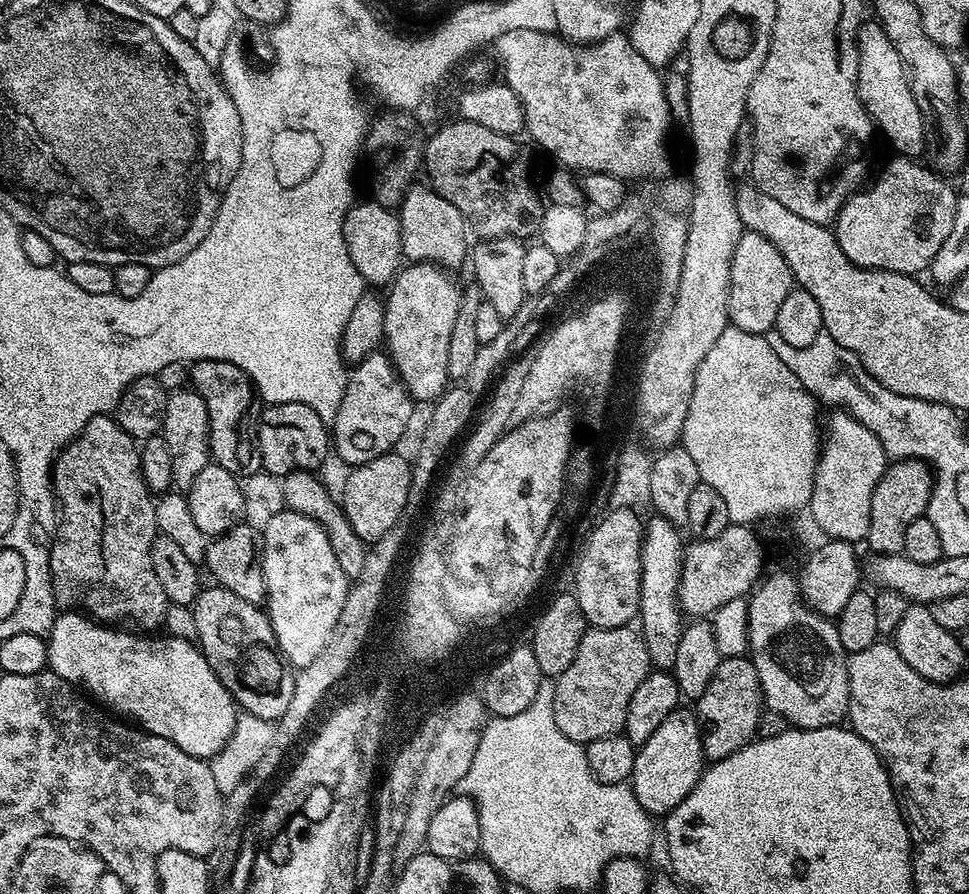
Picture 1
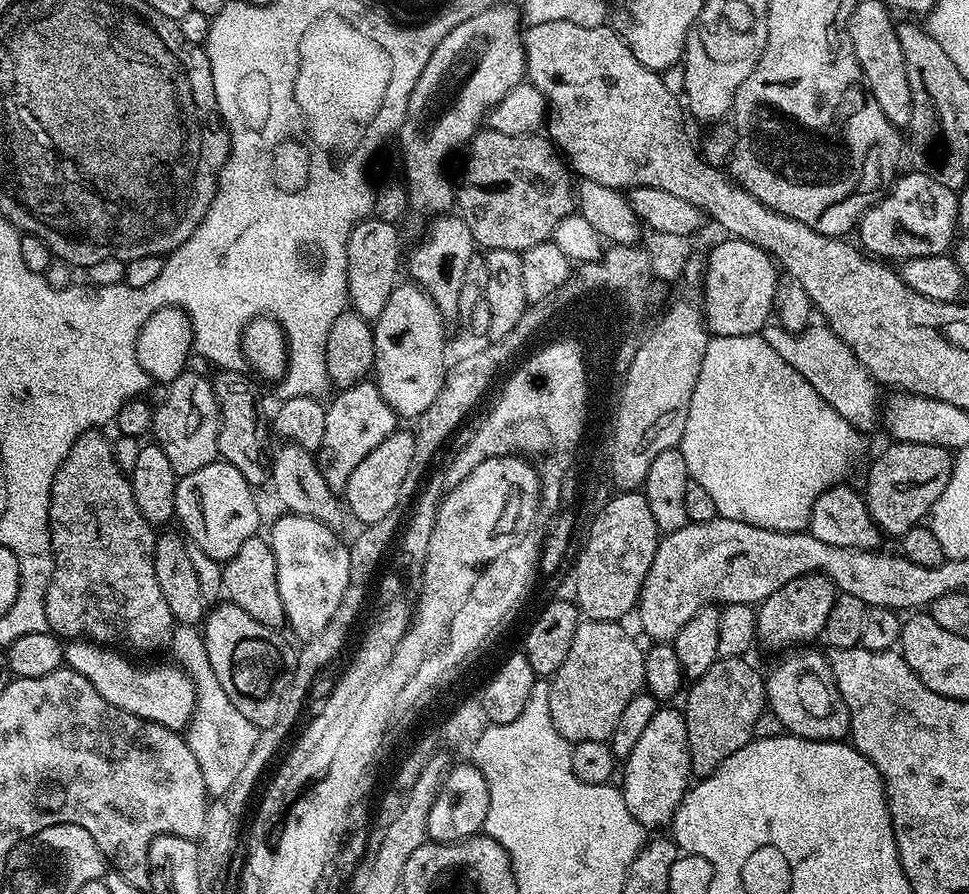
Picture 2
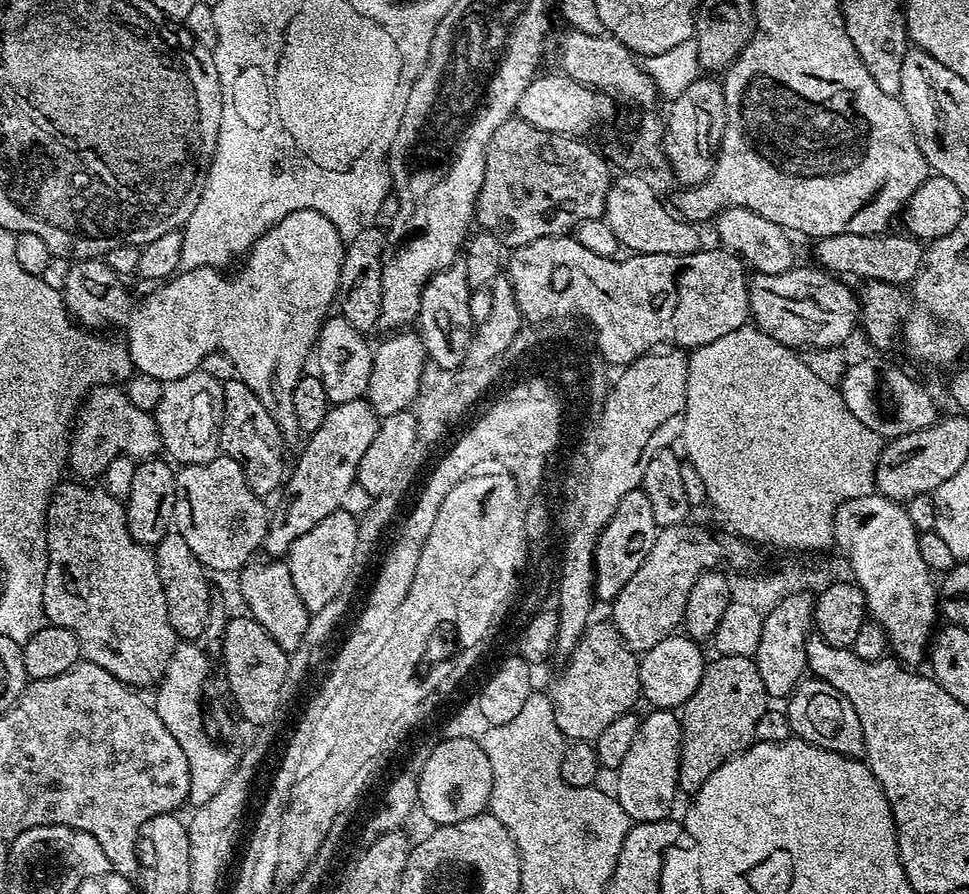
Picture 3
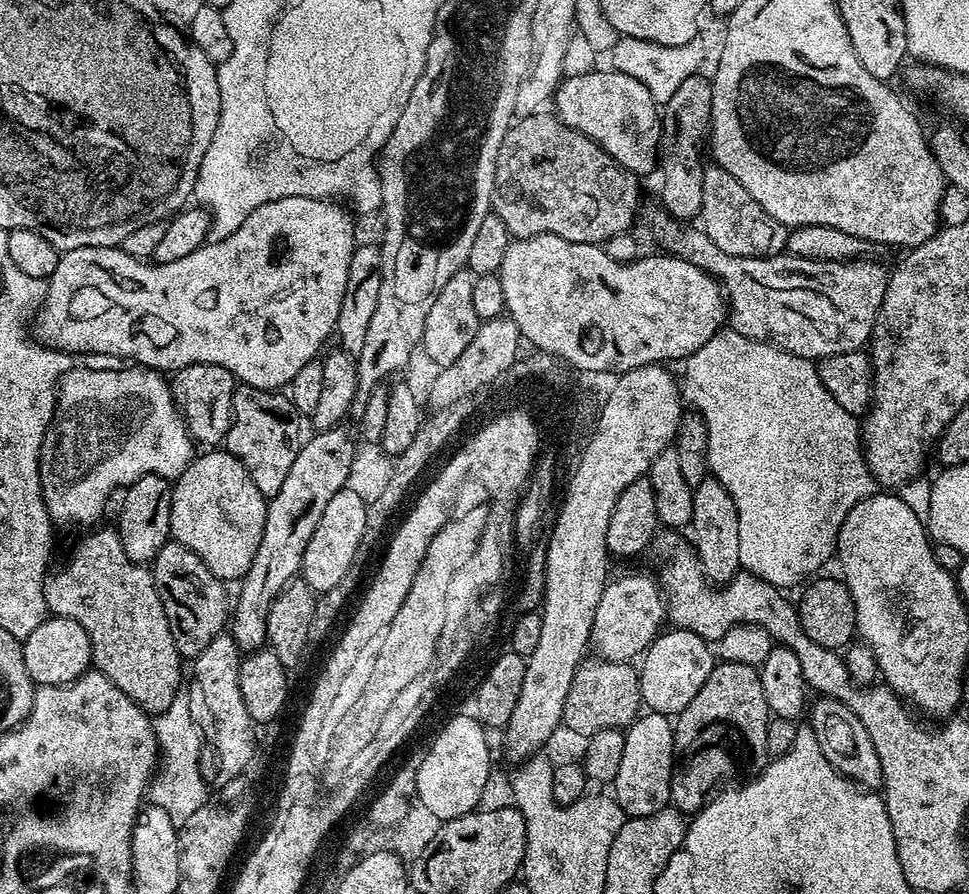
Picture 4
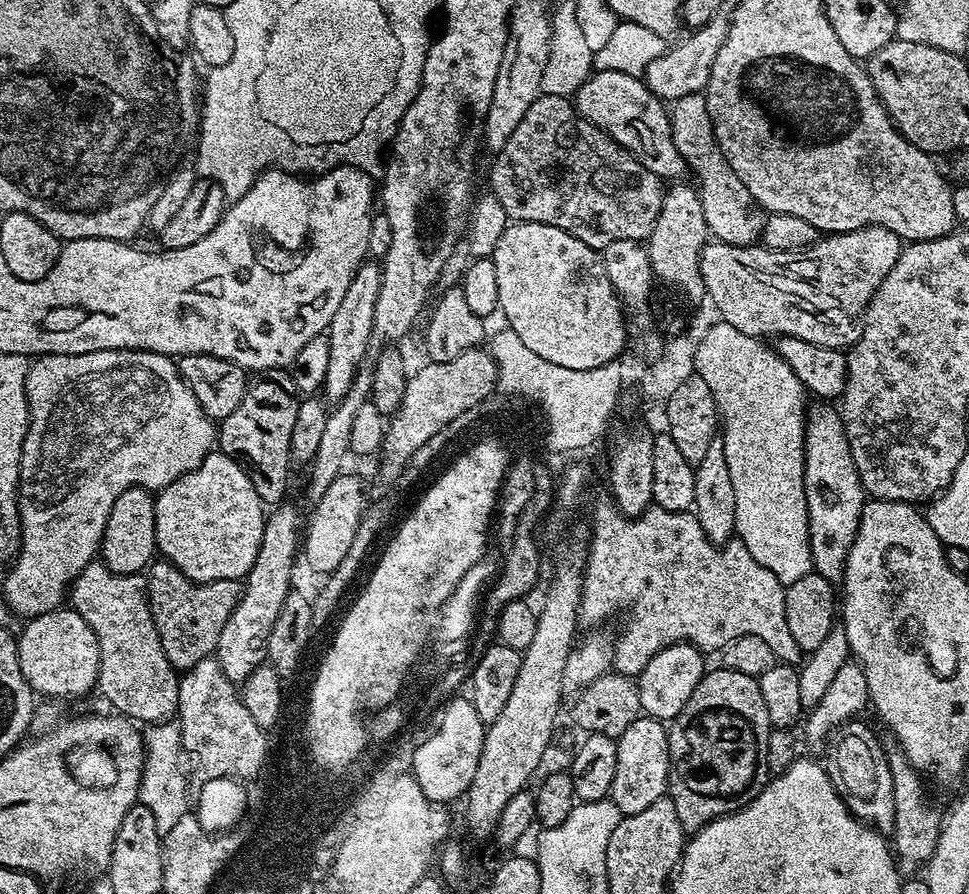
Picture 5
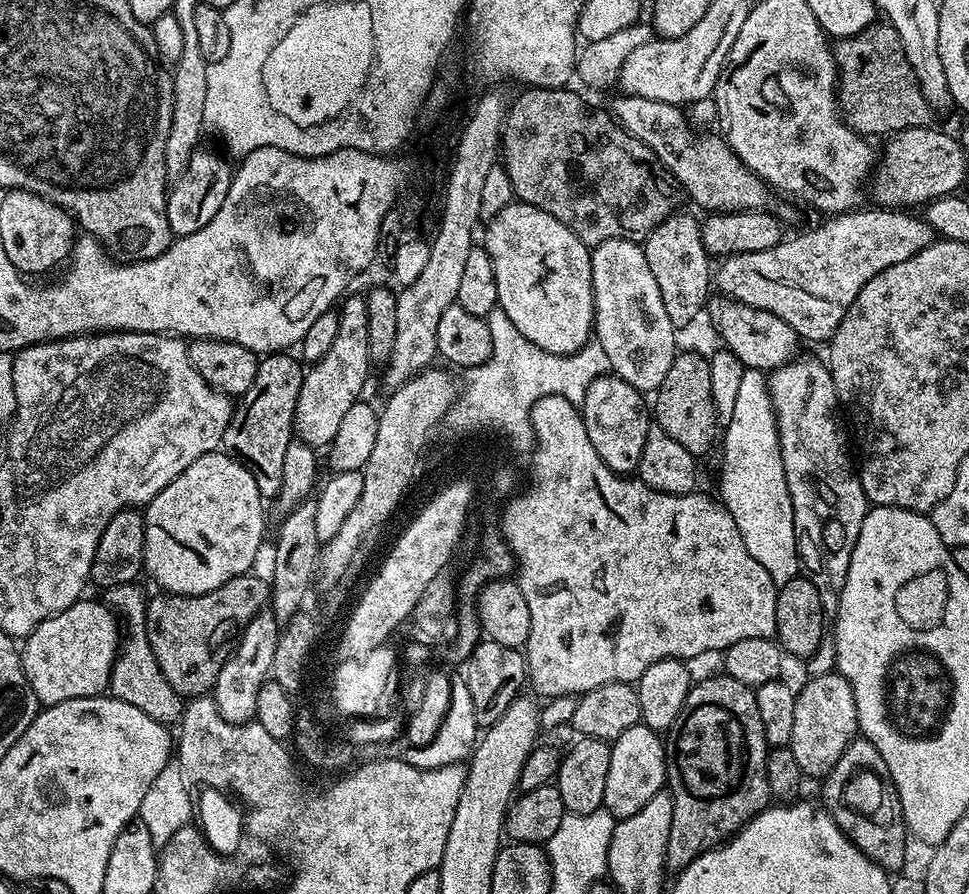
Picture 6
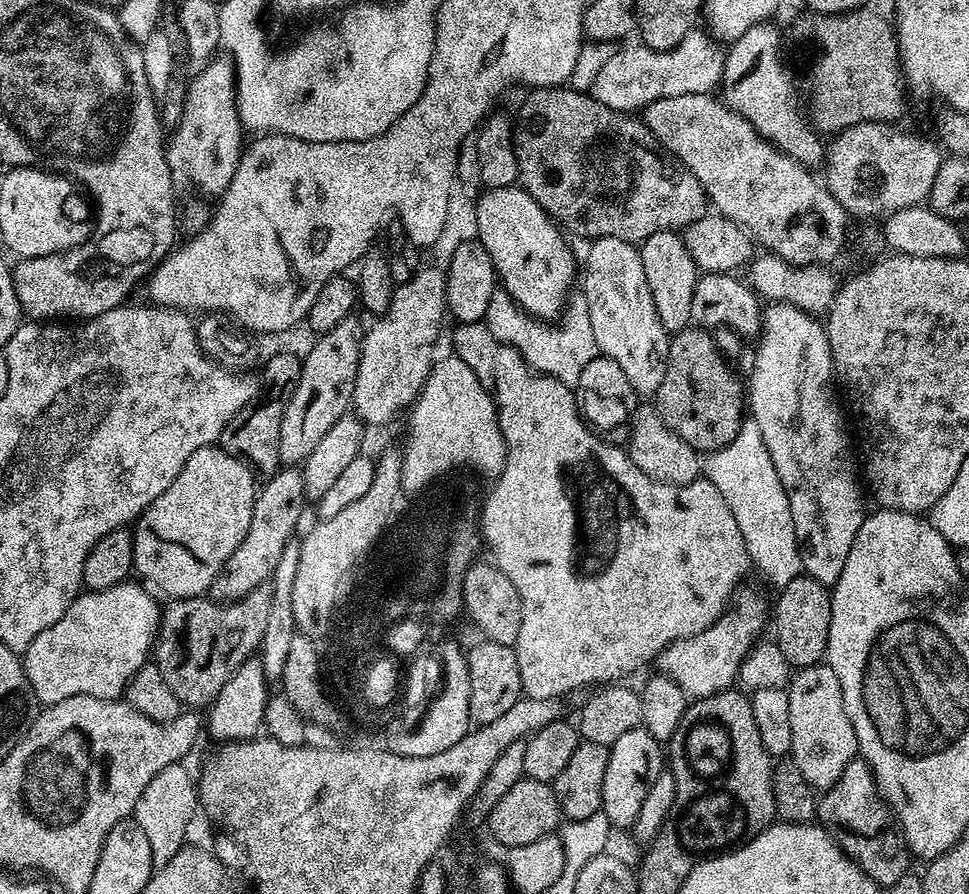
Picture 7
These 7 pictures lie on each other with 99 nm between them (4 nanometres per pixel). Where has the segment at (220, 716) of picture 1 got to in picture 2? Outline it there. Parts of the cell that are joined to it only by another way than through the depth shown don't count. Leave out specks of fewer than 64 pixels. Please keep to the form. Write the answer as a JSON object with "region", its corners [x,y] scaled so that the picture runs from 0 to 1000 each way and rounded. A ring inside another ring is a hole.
{"region":[[[78,714],[67,724],[66,743],[85,754],[85,758],[89,758],[89,763],[93,763],[97,772],[114,785],[114,790],[122,790],[122,794],[130,794],[142,803],[163,808],[172,814],[193,815],[198,806],[198,793],[202,791],[202,768],[190,748],[178,740],[139,743],[127,733],[131,734],[127,728]]]}

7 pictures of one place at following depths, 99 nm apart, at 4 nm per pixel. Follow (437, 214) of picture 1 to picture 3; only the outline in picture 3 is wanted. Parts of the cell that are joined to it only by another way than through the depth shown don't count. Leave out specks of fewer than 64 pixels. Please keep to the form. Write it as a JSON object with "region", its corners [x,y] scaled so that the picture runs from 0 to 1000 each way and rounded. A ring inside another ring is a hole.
{"region":[[[475,289],[438,317],[431,355],[431,375],[438,384],[441,402],[445,406],[447,403],[454,411],[452,413],[455,417],[464,417],[480,411],[483,402],[483,388],[489,370],[485,351],[487,324],[481,311],[481,298]]]}

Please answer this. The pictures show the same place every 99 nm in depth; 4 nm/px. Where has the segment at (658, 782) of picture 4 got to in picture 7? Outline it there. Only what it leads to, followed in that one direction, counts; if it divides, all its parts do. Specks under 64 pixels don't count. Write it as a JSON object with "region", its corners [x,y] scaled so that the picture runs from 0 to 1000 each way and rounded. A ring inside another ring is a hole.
{"region":[[[663,812],[642,821],[638,830],[630,833],[625,852],[625,870],[621,870],[620,905],[624,915],[632,921],[633,927],[651,927],[652,921],[658,915],[667,888],[671,888],[671,879],[675,879],[675,870],[686,862],[687,841],[682,829],[674,826]]]}

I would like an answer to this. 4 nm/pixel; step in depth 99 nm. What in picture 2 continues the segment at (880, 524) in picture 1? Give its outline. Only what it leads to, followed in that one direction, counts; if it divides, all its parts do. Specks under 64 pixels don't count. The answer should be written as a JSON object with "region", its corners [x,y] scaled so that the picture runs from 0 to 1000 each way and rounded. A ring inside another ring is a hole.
{"region":[[[924,493],[900,519],[896,543],[890,546],[900,582],[913,601],[928,602],[961,574],[964,562],[980,539],[983,509],[979,502],[956,496]]]}

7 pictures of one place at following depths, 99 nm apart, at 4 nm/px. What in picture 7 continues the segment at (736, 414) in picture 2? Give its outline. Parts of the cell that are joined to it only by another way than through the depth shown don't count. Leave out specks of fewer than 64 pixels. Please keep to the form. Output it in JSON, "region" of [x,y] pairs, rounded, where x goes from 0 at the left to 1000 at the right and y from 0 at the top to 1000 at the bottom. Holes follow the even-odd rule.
{"region":[[[769,469],[762,485],[757,485],[757,494],[730,511],[729,535],[741,544],[741,553],[749,557],[749,566],[753,566],[757,584],[762,584],[762,593],[766,593],[772,624],[779,639],[781,635],[801,660],[809,658],[811,651],[819,651],[819,647],[828,642],[828,636],[815,562],[787,494],[786,482],[777,469]]]}

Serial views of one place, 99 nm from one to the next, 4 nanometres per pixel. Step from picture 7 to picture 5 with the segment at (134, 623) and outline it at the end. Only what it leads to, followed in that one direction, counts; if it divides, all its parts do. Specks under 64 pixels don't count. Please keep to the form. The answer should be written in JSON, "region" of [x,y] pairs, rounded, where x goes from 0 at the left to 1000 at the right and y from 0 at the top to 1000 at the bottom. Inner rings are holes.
{"region":[[[63,678],[55,685],[34,689],[26,698],[29,699],[25,708],[20,708],[17,726],[19,745],[23,745],[23,758],[27,758],[34,775],[41,777],[42,774],[45,781],[63,785],[87,779],[99,770],[103,748],[101,714],[83,688],[73,679]]]}

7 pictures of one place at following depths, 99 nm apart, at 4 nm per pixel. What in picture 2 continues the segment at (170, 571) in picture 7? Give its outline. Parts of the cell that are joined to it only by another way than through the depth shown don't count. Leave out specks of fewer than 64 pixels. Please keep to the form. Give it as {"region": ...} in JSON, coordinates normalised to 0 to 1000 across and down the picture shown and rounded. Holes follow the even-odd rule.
{"region":[[[224,512],[208,521],[208,526],[200,526],[200,530],[183,536],[181,581],[186,582],[189,598],[201,612],[222,626],[236,626],[246,620],[250,606],[269,594],[268,568],[260,550],[263,550],[261,543],[256,541],[239,519]]]}

